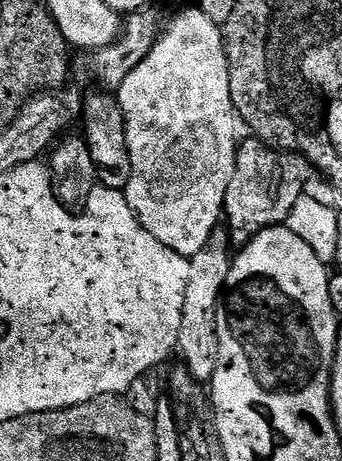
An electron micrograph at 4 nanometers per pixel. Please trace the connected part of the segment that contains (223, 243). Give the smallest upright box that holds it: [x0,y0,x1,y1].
[176,226,232,381]

